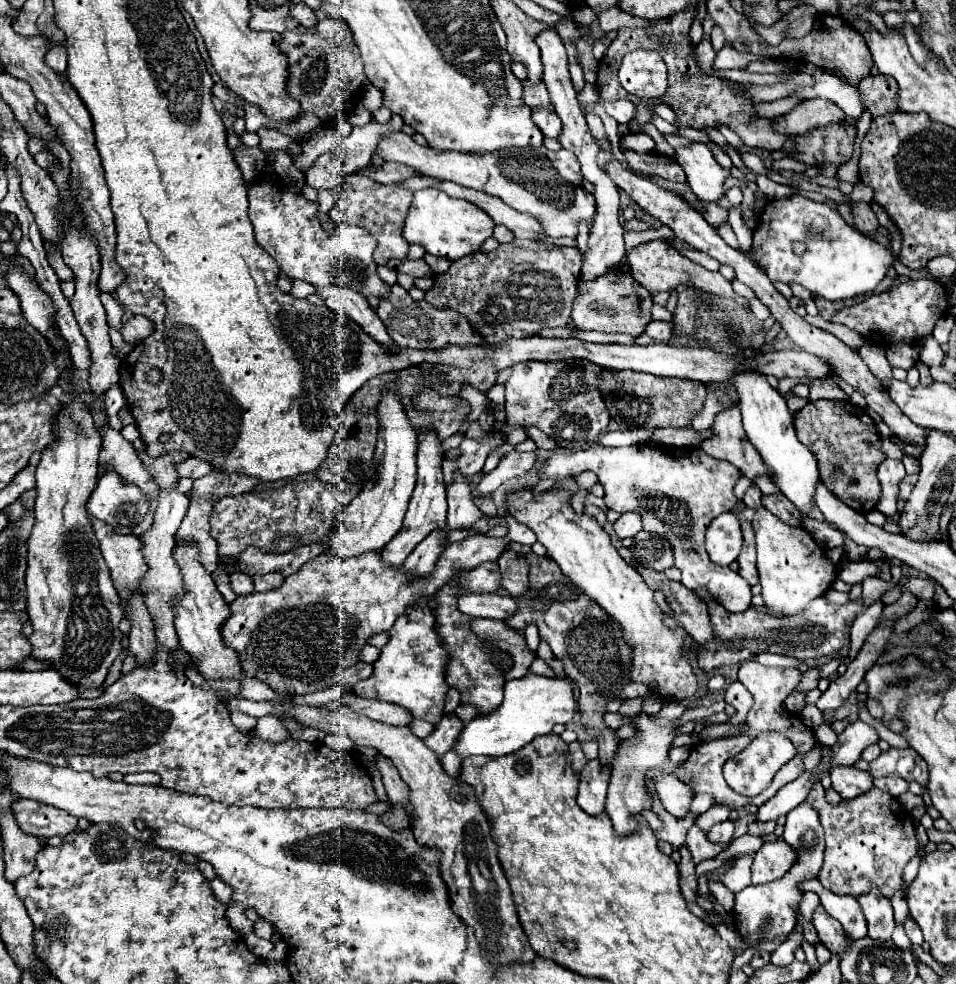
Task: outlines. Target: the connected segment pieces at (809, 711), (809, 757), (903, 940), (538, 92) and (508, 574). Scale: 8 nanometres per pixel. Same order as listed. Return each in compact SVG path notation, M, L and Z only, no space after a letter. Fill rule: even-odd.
M814 704L806 705L800 712L800 717L811 729L815 729L815 727L820 726L824 722L823 713Z
M816 744L816 748L814 748L814 752L810 752L810 754L804 754L804 766L806 766L806 770L808 772L814 772L816 768L818 768L818 764L820 764L820 758L822 758L822 748L820 748L820 744Z
M896 926L896 930L894 930L894 936L892 936L892 942L898 946L898 948L906 948L906 950L910 950L912 952L912 942L908 940L908 936L904 934L904 928L902 926Z
M524 82L524 104L530 108L550 106L552 102L550 102L550 94L546 92L546 86L538 84L534 88L526 88L526 82Z
M506 550L498 558L498 566L500 566L502 588L506 590L506 594L522 596L522 592L526 592L526 576L528 576L522 554L514 550Z

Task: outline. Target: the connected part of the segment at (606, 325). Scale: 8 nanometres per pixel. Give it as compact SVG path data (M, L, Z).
M610 270L594 280L582 280L578 284L578 296L572 306L572 322L578 330L598 330L606 334L640 336L652 322L652 296L642 288L632 274Z

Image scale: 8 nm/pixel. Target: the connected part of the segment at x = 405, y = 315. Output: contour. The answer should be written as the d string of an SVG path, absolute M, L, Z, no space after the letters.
M390 286L390 292L384 300L380 300L376 314L382 318L390 338L404 348L446 348L446 346L466 346L466 344L486 344L480 336L466 324L466 318L458 316L458 312L450 312L448 308L440 310L432 304L420 300L414 302L410 294L400 286Z

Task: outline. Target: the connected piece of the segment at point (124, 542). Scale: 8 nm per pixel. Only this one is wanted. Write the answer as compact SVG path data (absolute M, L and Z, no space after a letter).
M94 518L92 524L100 542L102 556L120 594L120 608L124 612L130 612L130 596L146 598L146 594L142 592L142 576L146 576L148 564L142 554L142 540L138 540L140 536L134 534L116 534L108 524L102 524Z

